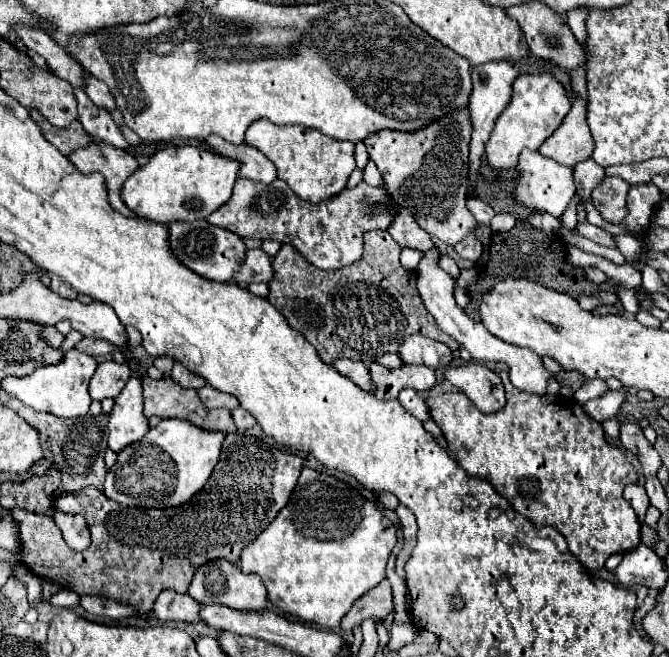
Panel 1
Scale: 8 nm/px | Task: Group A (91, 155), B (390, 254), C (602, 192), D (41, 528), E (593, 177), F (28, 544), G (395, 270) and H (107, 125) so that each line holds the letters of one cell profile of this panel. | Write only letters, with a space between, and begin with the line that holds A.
A
B G
C
D F
E
H

